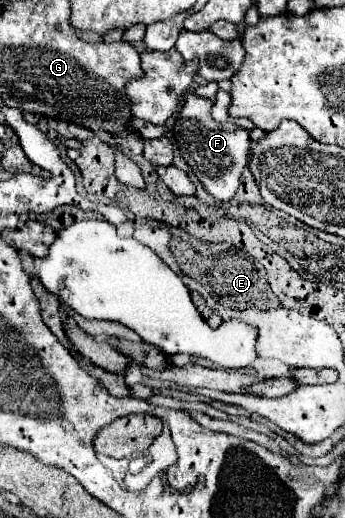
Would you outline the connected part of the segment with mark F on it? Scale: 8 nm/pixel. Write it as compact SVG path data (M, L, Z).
M188 93L184 97L184 107L182 107L182 111L180 111L178 119L176 119L176 125L174 125L174 139L176 139L176 145L178 145L184 161L190 165L194 175L204 183L206 191L210 195L214 195L218 201L226 203L238 191L240 175L248 167L248 161L250 161L250 143L252 141L250 141L250 133L244 127L238 127L234 123L218 123L218 121L214 121L212 115L210 115L212 105L214 105L212 99L202 99L198 95Z

